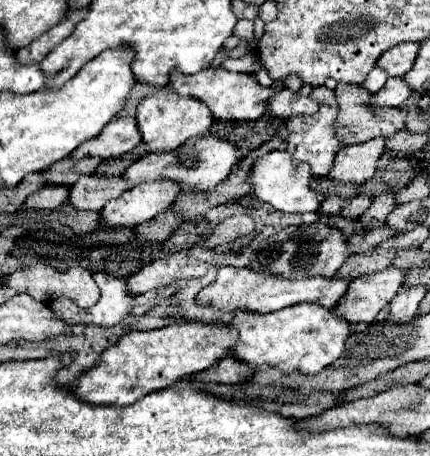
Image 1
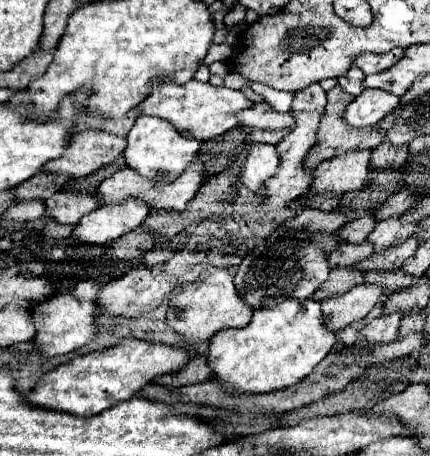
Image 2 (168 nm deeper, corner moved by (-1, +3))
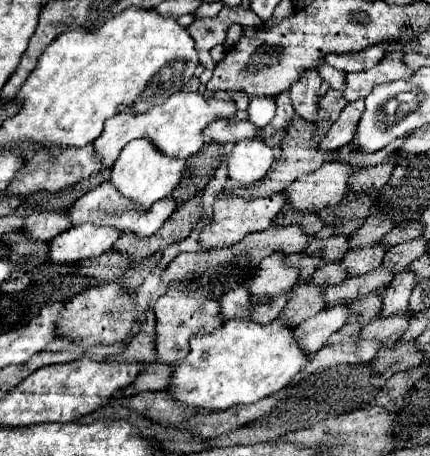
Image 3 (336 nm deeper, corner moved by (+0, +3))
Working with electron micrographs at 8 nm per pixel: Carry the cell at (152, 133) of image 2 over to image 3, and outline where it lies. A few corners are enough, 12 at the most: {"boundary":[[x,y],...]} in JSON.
{"boundary":[[130,141],[110,171],[122,197],[150,209],[172,193],[184,161]]}

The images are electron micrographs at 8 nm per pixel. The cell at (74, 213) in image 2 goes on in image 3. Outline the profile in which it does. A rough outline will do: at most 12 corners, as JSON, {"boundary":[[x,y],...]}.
{"boundary":[[66,213],[24,217],[22,231],[32,241],[50,241],[70,227]]}

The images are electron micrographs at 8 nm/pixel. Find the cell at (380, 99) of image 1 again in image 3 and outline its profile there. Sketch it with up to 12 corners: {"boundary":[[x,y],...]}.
{"boundary":[[364,101],[348,103],[318,143],[338,151],[350,143],[364,113]]}

